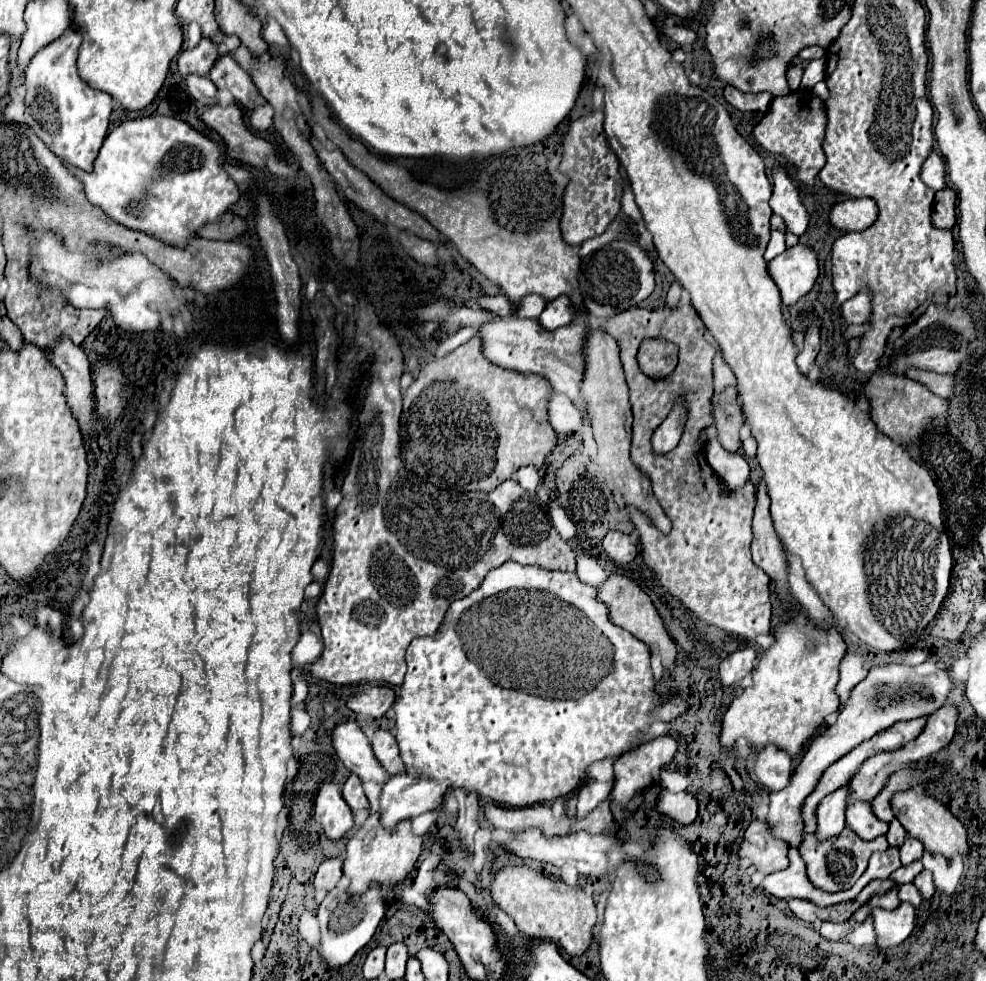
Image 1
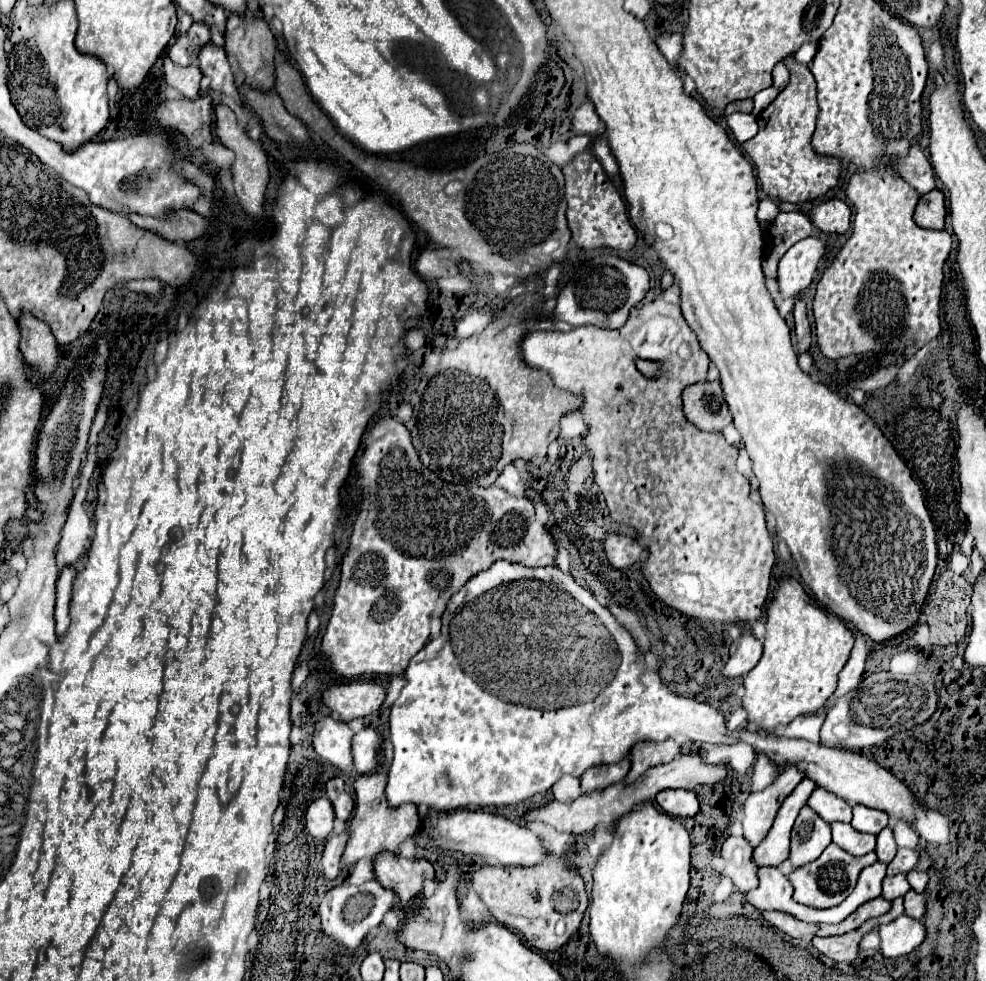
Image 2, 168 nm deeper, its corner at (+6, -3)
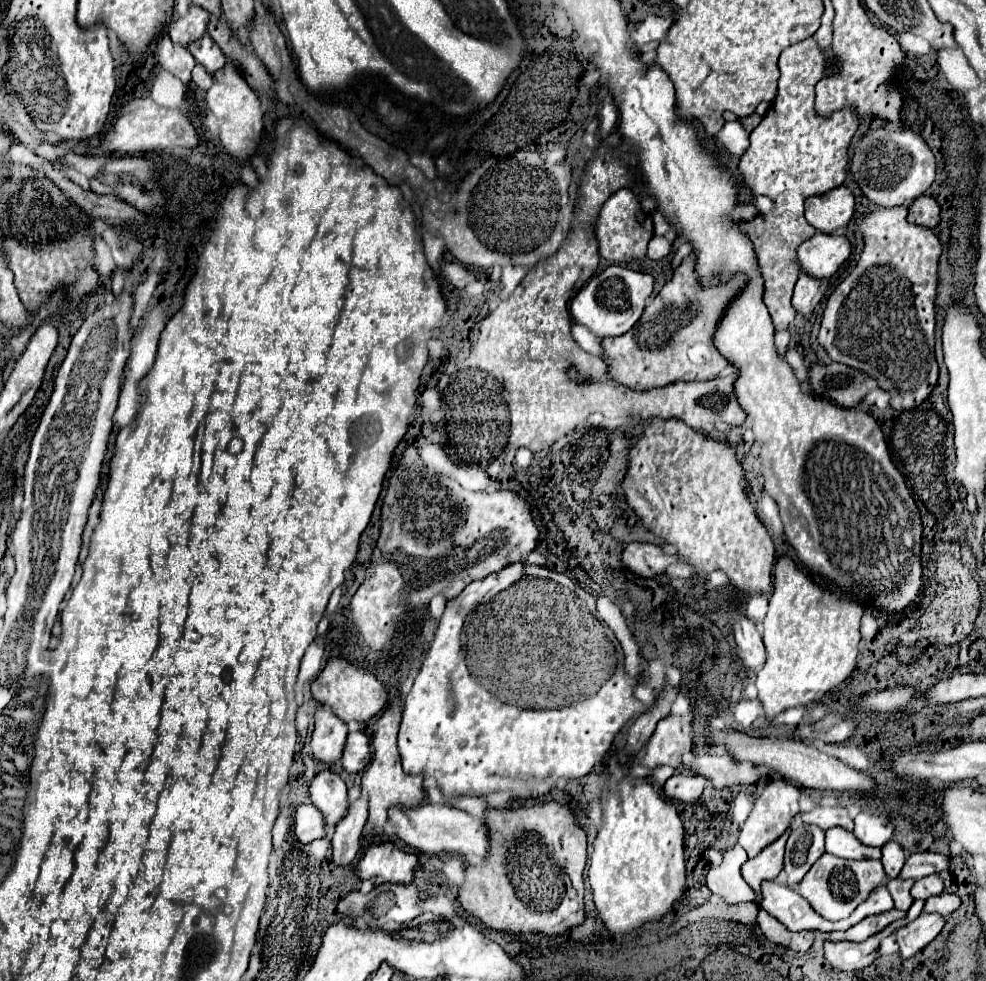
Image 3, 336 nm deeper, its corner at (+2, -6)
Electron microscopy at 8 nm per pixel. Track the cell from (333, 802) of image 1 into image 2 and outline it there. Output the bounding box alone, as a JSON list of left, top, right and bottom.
[304,798,334,840]

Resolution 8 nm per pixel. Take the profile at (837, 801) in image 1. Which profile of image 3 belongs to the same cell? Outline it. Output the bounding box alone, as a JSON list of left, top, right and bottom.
[784,821,824,887]

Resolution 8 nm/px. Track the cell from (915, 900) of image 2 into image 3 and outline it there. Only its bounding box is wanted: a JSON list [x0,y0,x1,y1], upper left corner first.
[924,891,960,917]

